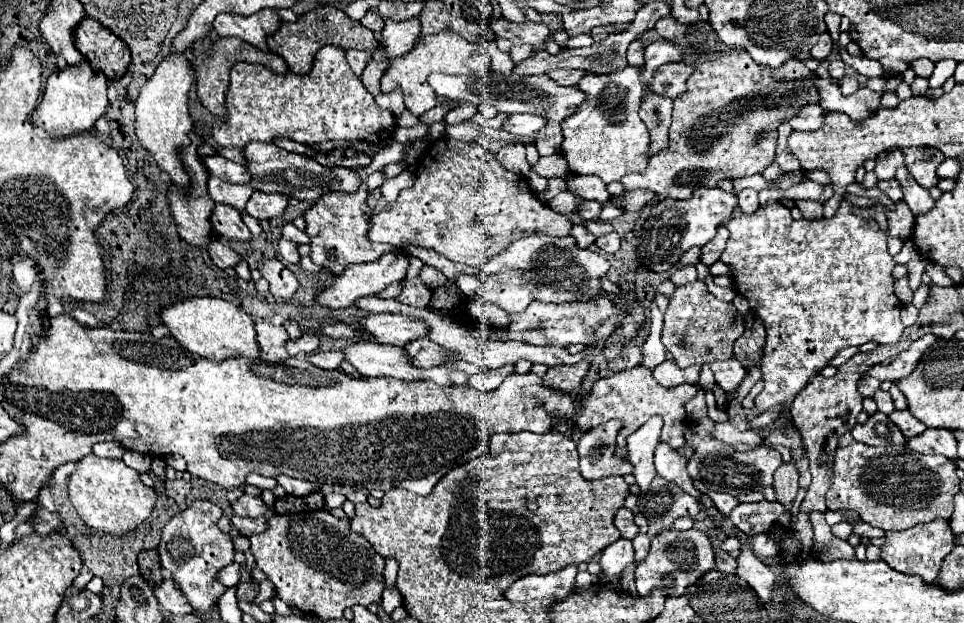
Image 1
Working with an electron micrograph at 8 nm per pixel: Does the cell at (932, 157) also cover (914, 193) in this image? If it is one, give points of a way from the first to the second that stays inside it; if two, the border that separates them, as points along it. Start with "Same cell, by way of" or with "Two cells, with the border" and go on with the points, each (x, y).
Two cells, with the border (904, 166), (907, 166), (908, 172), (915, 178), (915, 181), (917, 181), (917, 183), (921, 185), (921, 187), (924, 187), (925, 189), (929, 190)

